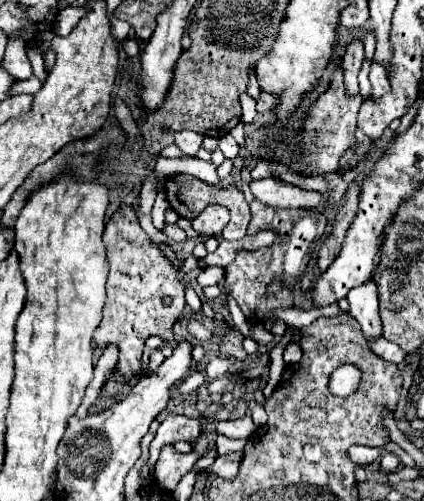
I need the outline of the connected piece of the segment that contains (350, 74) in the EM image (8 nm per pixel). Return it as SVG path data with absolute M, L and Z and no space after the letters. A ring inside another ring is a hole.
M354 36L344 52L342 58L342 68L344 68L344 84L346 84L346 92L350 96L358 94L358 72L364 60L364 48L362 48L362 40L358 36Z

